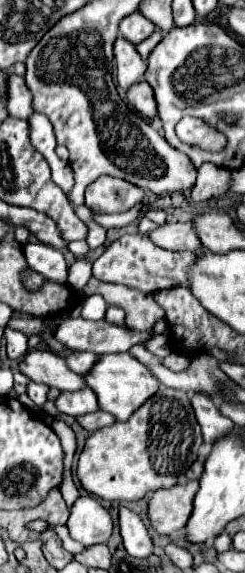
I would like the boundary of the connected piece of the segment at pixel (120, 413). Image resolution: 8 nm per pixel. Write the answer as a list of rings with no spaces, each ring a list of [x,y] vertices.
[[[110,353],[108,357],[100,357],[100,361],[96,361],[96,365],[92,367],[92,373],[84,375],[84,381],[96,393],[98,407],[106,413],[112,413],[118,421],[126,421],[148,397],[158,391],[158,379],[148,371],[144,363],[128,353],[124,353],[122,357]]]

